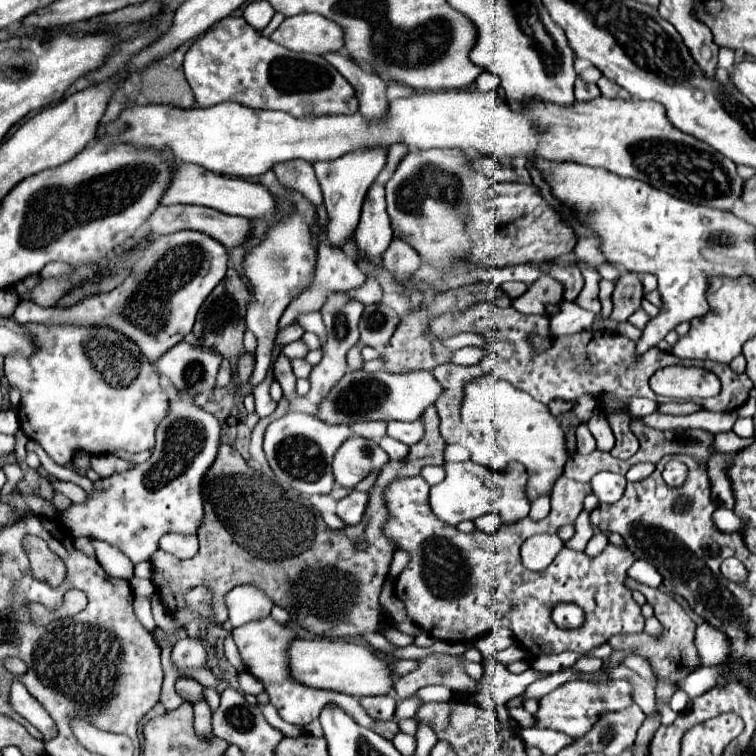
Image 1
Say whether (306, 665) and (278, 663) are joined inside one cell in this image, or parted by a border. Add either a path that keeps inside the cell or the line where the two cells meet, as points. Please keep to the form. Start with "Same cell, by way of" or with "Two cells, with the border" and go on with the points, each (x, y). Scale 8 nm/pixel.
Two cells, with the border (299, 638), (294, 640), (289, 647), (291, 675), (306, 686), (319, 688), (320, 690), (333, 690), (359, 699)

